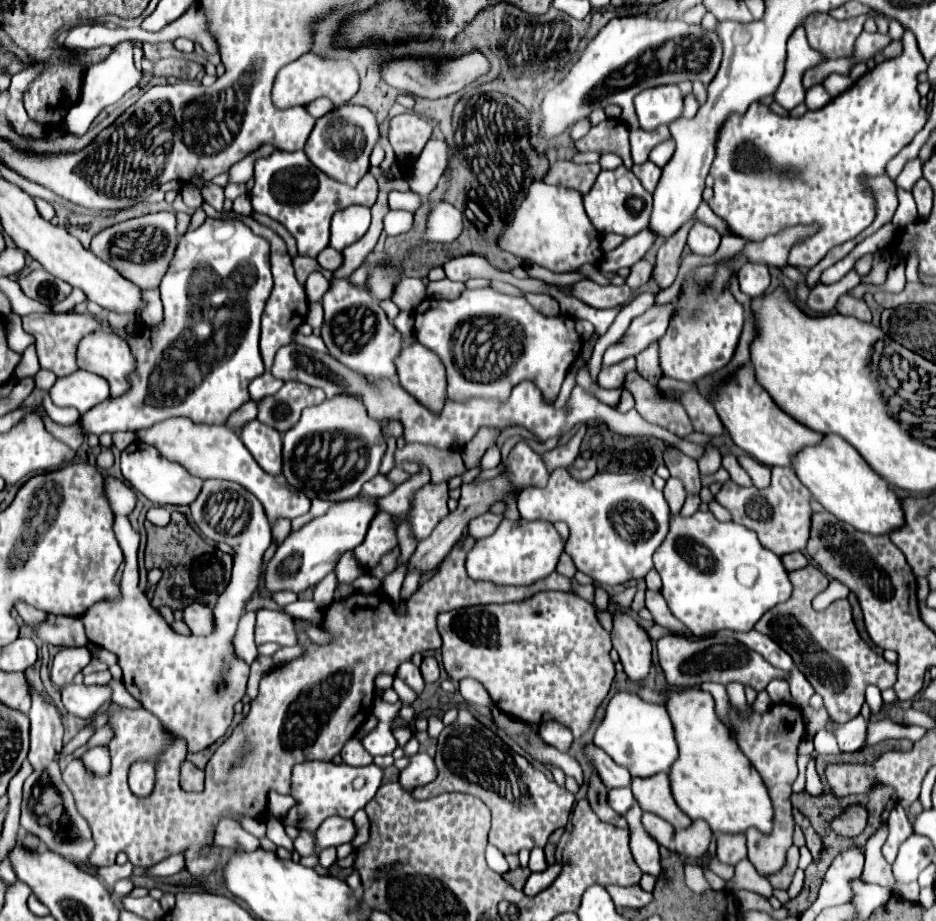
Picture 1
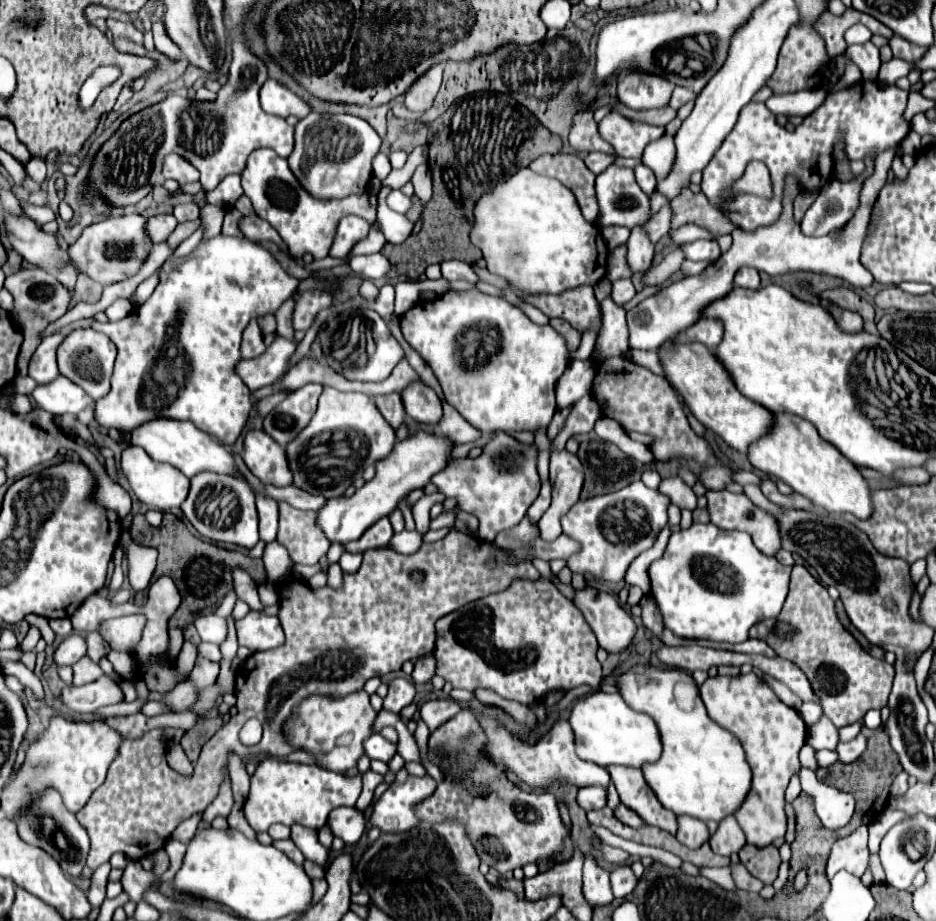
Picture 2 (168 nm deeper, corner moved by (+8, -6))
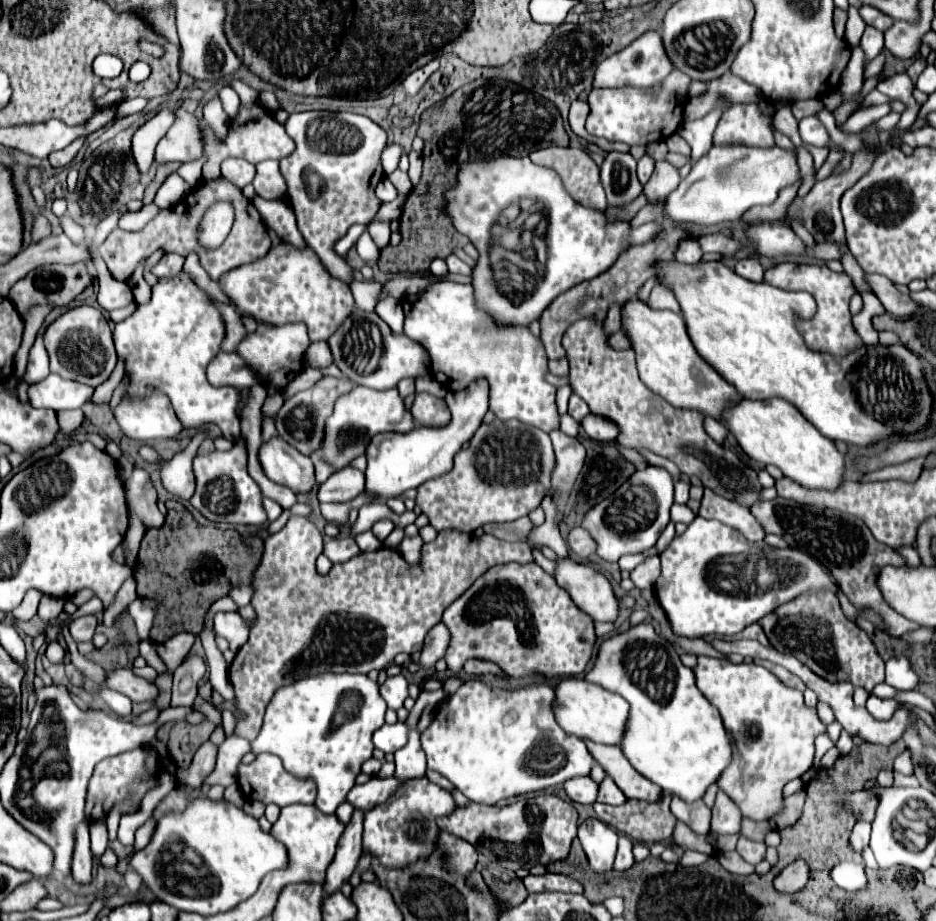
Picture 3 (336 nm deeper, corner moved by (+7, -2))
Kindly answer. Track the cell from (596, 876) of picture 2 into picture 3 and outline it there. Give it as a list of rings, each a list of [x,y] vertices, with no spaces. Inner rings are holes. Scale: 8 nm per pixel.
[[[589,817],[579,825],[579,841],[589,857],[591,869],[595,873],[607,873],[613,869],[613,859],[617,851],[617,833],[603,821]]]

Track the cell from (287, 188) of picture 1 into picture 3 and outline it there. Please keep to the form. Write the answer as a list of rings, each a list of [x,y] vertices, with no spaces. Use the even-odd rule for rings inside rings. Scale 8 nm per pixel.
[[[267,159],[257,163],[257,175],[253,179],[253,187],[263,199],[281,199],[287,195],[285,179],[279,173],[279,161]]]

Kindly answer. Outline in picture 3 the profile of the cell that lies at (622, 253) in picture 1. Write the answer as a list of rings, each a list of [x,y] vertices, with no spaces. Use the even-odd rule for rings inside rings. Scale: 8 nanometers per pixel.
[[[711,147],[697,163],[691,173],[679,183],[679,187],[667,197],[665,215],[679,223],[695,223],[701,227],[735,223],[745,211],[755,205],[771,205],[783,187],[801,181],[797,151],[773,147]]]

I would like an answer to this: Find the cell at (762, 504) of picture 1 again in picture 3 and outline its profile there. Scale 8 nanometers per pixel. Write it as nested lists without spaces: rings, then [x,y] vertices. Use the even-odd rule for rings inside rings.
[[[705,489],[705,495],[703,495],[701,507],[699,507],[699,515],[705,519],[717,519],[717,521],[737,529],[749,541],[761,541],[765,537],[763,527],[759,525],[759,521],[751,515],[751,511],[747,507],[727,501],[727,499],[715,495],[711,489]]]

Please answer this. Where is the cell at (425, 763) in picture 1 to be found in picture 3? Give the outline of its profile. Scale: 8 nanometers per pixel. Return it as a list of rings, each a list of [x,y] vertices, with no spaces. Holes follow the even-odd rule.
[[[427,777],[413,779],[401,787],[387,803],[373,807],[365,813],[365,831],[363,831],[363,851],[371,853],[385,867],[407,867],[417,859],[427,857],[437,847],[437,819],[453,811],[455,801],[449,791],[431,783]]]

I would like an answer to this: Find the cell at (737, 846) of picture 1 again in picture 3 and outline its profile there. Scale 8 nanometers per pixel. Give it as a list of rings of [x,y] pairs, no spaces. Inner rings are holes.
[[[719,789],[717,799],[713,805],[713,819],[711,819],[711,829],[717,835],[727,835],[727,833],[739,833],[741,825],[741,811],[739,807]]]

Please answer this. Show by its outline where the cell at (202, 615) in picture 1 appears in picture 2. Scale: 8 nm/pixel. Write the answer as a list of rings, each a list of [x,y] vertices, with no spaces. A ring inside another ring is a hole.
[[[202,615],[194,619],[194,627],[202,641],[220,645],[226,639],[226,621],[218,615]]]

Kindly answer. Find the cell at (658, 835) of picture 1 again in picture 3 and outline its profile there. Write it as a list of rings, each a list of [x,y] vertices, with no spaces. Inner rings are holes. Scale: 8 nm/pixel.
[[[605,777],[601,783],[599,783],[599,793],[597,793],[597,801],[601,803],[609,803],[609,805],[621,805],[625,803],[625,795],[623,791],[613,783],[611,777]]]

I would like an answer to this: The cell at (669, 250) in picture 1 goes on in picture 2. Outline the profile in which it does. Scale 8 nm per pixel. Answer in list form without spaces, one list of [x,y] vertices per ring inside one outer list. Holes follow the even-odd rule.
[[[684,189],[682,195],[678,195],[672,203],[672,231],[682,227],[688,221],[698,223],[700,227],[706,227],[708,231],[716,235],[726,235],[736,229],[732,221],[722,217],[722,213],[714,211],[714,207],[708,203],[708,199],[702,193],[692,193],[690,189]]]

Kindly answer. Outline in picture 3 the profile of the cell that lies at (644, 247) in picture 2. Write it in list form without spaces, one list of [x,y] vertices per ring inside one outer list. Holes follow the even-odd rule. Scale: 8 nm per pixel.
[[[657,161],[653,175],[651,175],[649,183],[645,185],[645,195],[649,197],[649,201],[667,197],[673,189],[677,189],[679,181],[681,181],[681,177],[679,177],[677,167],[673,167],[667,161]]]

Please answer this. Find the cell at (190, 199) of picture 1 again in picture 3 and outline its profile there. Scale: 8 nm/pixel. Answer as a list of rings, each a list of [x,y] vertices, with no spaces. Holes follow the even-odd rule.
[[[189,275],[161,279],[153,287],[151,301],[139,305],[131,317],[115,325],[115,349],[117,355],[125,359],[127,373],[131,375],[131,385],[125,395],[143,395],[147,385],[151,385],[171,399],[173,411],[183,427],[217,423],[223,437],[235,441],[241,435],[239,393],[235,387],[215,389],[205,377],[209,361],[221,351],[223,337],[225,325],[219,311],[211,305],[211,297],[201,291]]]

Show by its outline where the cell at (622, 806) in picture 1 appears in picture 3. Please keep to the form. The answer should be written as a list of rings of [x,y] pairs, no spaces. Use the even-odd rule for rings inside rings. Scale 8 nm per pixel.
[[[577,777],[577,779],[569,779],[563,783],[565,793],[569,795],[571,801],[577,803],[595,803],[597,799],[597,783],[591,777]]]

